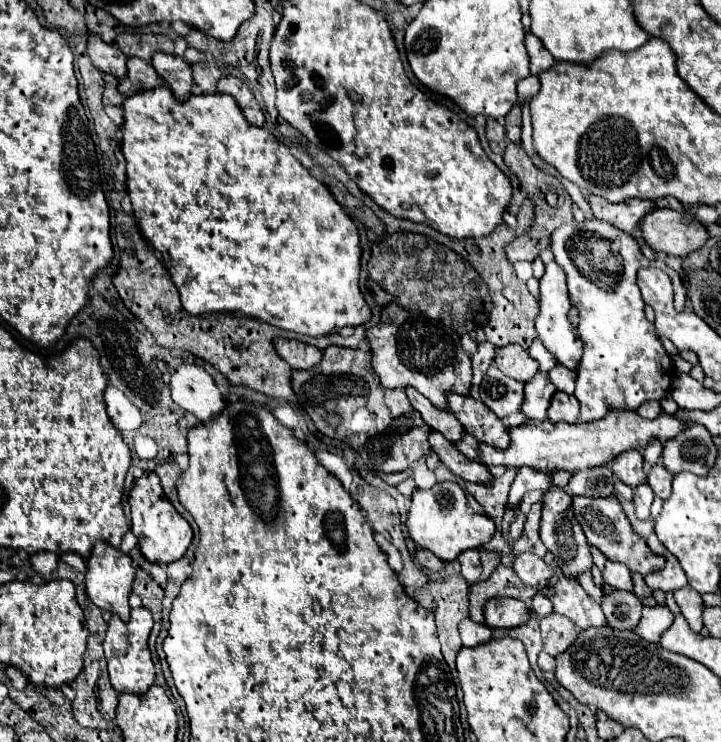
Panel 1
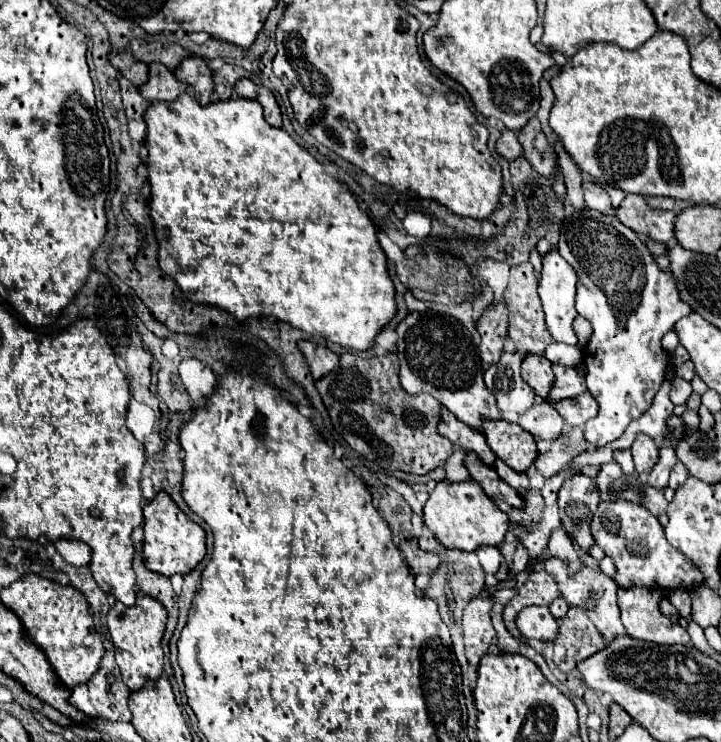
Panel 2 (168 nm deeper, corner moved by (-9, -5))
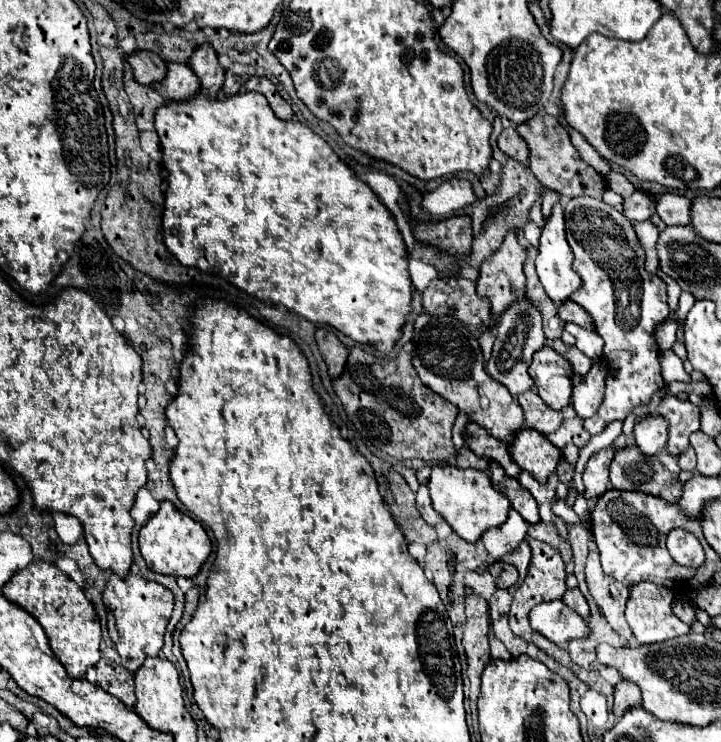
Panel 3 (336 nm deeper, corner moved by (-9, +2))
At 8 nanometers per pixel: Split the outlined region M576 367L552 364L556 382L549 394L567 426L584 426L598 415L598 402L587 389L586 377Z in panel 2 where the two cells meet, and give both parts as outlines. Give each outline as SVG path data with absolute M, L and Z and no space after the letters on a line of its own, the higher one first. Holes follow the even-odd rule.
M552 364L556 382L549 394L550 402L559 402L561 399L575 397L588 391L586 377L580 375L575 368Z
M589 390L554 402L554 405L567 426L584 426L598 415L598 402Z

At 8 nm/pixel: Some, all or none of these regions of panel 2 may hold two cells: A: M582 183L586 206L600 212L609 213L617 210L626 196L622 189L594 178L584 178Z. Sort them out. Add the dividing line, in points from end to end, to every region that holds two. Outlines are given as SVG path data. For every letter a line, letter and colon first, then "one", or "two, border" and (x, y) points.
A: two, border (591, 179), (608, 195), (612, 210)

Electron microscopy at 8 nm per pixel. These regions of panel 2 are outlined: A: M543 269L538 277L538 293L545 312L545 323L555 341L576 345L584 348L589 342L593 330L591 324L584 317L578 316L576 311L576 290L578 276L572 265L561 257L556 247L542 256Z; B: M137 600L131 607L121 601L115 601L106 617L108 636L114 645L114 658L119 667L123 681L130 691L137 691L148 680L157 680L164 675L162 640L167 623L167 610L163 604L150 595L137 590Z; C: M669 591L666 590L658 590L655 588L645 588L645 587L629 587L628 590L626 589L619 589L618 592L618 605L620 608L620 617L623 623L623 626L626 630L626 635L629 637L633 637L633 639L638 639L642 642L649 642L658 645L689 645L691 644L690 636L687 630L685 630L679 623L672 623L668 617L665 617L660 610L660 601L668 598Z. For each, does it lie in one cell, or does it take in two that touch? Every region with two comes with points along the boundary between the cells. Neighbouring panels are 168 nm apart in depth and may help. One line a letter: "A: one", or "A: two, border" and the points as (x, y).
A: two, border (577, 315), (572, 321), (572, 327), (577, 337), (578, 345)
B: one
C: one

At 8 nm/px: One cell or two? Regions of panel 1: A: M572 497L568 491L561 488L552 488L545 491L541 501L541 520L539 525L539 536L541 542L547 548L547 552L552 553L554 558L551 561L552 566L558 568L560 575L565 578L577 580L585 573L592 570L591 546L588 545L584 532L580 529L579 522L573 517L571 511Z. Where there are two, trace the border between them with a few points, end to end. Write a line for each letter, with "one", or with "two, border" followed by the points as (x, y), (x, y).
A: one

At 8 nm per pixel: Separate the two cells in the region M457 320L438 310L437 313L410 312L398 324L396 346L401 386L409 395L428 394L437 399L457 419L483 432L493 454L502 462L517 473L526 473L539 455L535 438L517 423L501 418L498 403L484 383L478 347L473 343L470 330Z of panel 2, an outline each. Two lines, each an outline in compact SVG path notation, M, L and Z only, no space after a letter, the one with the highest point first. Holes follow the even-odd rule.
M438 310L437 313L410 312L398 324L400 383L409 395L431 395L457 419L482 432L483 420L501 420L501 411L484 383L482 360L470 330L457 320Z
M505 419L483 420L483 433L496 457L513 471L526 473L537 459L539 451L535 438L517 423Z

